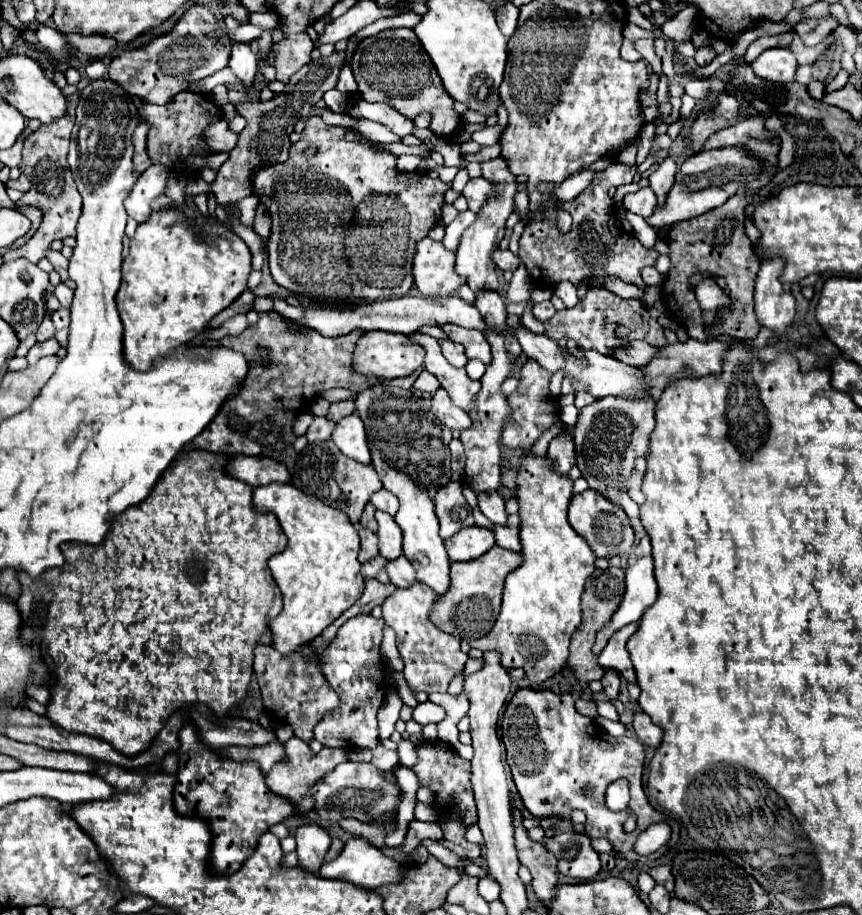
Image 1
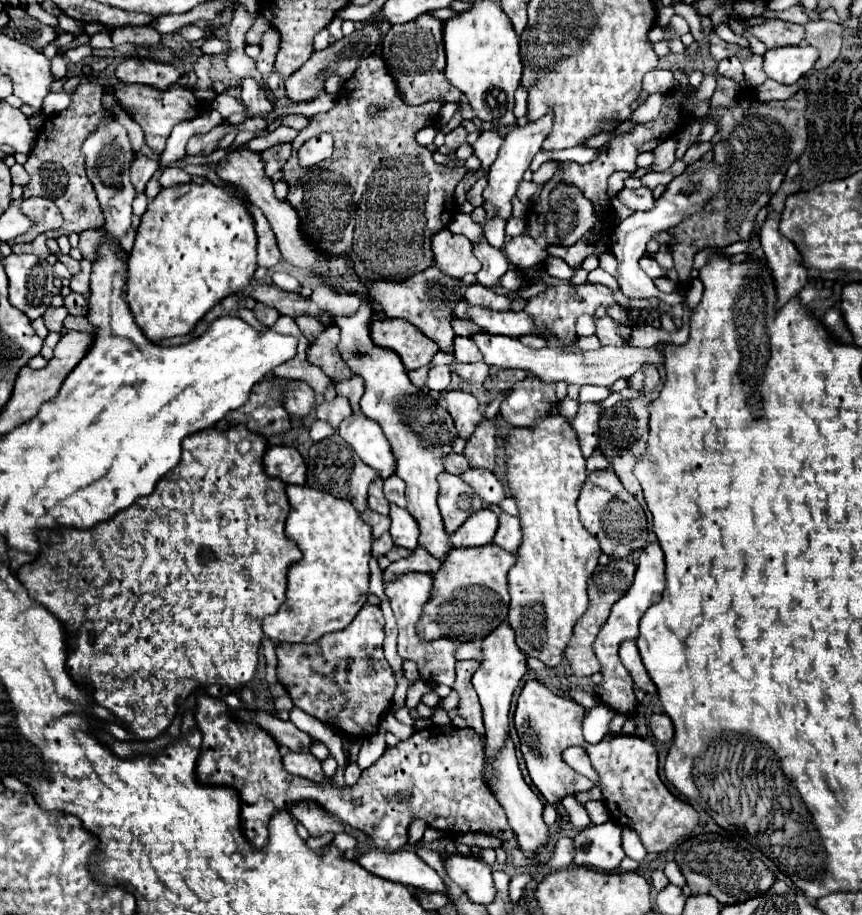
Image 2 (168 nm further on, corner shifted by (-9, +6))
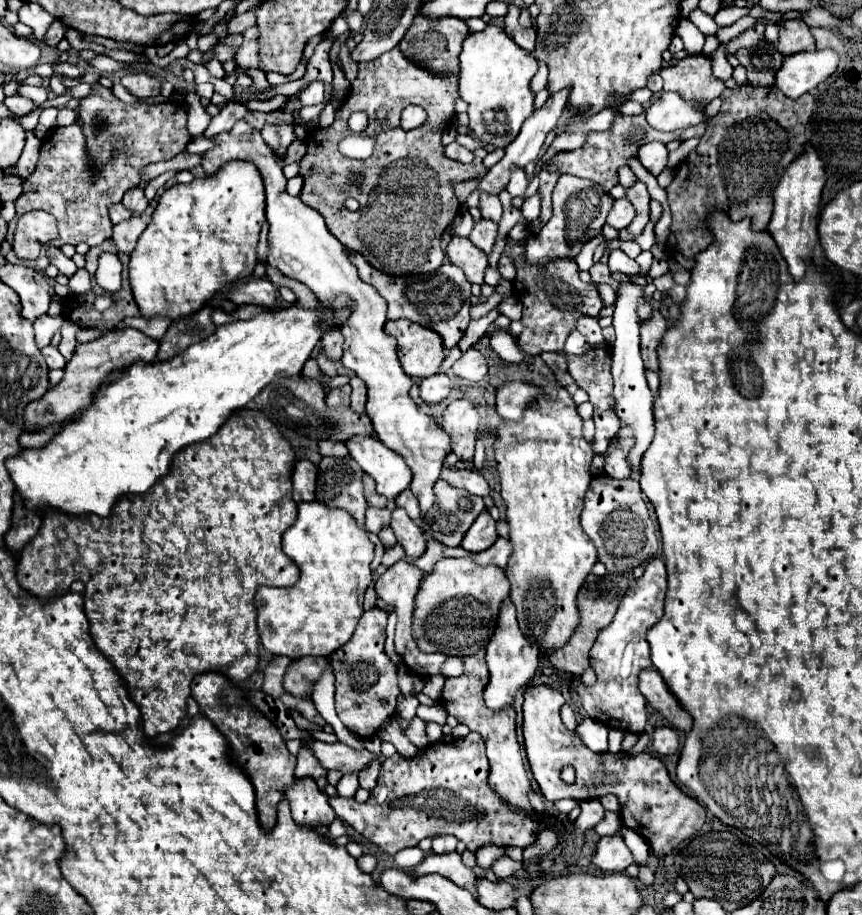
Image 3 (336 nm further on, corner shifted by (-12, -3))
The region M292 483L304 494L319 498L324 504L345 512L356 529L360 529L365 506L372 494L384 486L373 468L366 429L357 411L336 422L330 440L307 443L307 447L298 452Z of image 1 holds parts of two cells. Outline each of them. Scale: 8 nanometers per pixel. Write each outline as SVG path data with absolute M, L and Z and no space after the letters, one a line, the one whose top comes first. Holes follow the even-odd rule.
M357 411L336 422L331 439L343 455L360 464L372 463L366 429Z
M332 439L307 443L307 447L298 452L292 483L304 494L319 498L324 504L345 512L356 529L360 529L361 515L372 494L384 488L372 463L360 464L343 455Z

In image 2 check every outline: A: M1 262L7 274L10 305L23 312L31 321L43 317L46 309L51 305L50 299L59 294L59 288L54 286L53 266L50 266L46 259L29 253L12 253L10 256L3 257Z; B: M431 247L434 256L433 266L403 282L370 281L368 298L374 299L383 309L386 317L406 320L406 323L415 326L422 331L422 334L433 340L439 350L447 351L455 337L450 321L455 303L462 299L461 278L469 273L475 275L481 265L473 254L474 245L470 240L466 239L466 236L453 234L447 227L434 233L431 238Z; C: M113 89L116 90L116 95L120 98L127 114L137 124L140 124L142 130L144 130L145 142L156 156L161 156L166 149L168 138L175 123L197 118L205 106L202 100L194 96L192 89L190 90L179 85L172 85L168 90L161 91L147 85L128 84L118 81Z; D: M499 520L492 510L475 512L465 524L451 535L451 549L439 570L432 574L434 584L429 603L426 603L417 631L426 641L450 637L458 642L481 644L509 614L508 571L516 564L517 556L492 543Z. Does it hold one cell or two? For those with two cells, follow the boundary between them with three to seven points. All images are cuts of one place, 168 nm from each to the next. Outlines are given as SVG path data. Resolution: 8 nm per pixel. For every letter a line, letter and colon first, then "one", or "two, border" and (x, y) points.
A: one
B: two, border (434, 264), (443, 274), (460, 280)
C: one
D: two, border (491, 543), (475, 547), (451, 547)

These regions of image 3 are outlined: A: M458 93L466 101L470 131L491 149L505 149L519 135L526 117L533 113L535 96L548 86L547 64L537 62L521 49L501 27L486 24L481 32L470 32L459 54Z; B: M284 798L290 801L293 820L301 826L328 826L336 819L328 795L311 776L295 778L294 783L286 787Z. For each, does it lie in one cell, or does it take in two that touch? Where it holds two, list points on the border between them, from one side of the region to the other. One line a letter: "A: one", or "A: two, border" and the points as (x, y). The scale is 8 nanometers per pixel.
A: two, border (539, 62), (529, 85), (535, 95)
B: one

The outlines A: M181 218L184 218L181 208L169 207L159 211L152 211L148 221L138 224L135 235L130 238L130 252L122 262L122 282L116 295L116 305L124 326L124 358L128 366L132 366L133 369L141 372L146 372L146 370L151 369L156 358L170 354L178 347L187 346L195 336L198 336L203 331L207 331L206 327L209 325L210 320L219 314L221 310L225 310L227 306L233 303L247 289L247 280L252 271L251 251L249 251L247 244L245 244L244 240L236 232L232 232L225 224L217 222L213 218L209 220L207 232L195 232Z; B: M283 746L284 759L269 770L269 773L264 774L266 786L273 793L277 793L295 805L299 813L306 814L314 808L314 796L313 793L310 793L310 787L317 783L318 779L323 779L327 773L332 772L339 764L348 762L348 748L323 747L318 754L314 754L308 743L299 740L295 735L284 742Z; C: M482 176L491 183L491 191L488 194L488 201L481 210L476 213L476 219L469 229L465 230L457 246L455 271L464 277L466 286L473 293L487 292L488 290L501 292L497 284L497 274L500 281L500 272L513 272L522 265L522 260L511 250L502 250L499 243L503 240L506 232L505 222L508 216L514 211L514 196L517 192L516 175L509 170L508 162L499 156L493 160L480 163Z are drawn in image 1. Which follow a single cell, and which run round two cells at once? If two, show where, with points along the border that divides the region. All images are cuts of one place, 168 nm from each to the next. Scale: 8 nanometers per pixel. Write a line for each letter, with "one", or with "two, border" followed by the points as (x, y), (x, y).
A: one
B: one
C: two, border (498, 248), (492, 252), (491, 259), (499, 272)

